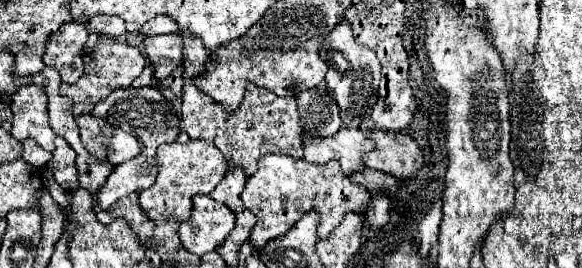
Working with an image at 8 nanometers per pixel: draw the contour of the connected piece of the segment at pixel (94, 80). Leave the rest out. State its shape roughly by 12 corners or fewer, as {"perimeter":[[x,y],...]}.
{"perimeter":[[92,32],[84,74],[62,84],[74,116],[144,70],[138,48]]}

